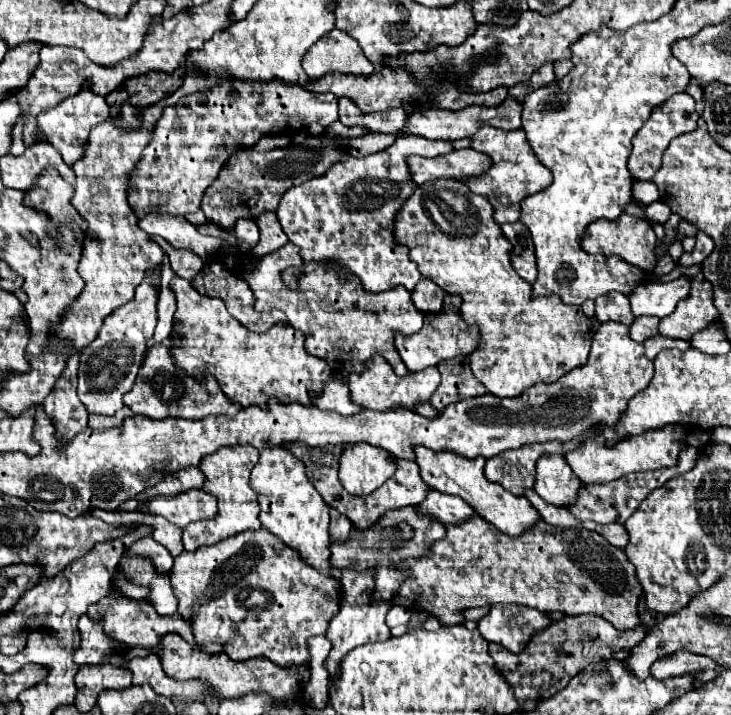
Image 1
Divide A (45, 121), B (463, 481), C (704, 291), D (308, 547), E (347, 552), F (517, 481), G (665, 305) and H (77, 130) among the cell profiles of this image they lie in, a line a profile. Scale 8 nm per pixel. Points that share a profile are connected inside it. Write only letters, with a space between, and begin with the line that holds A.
A H
B
C
D
E
F
G

